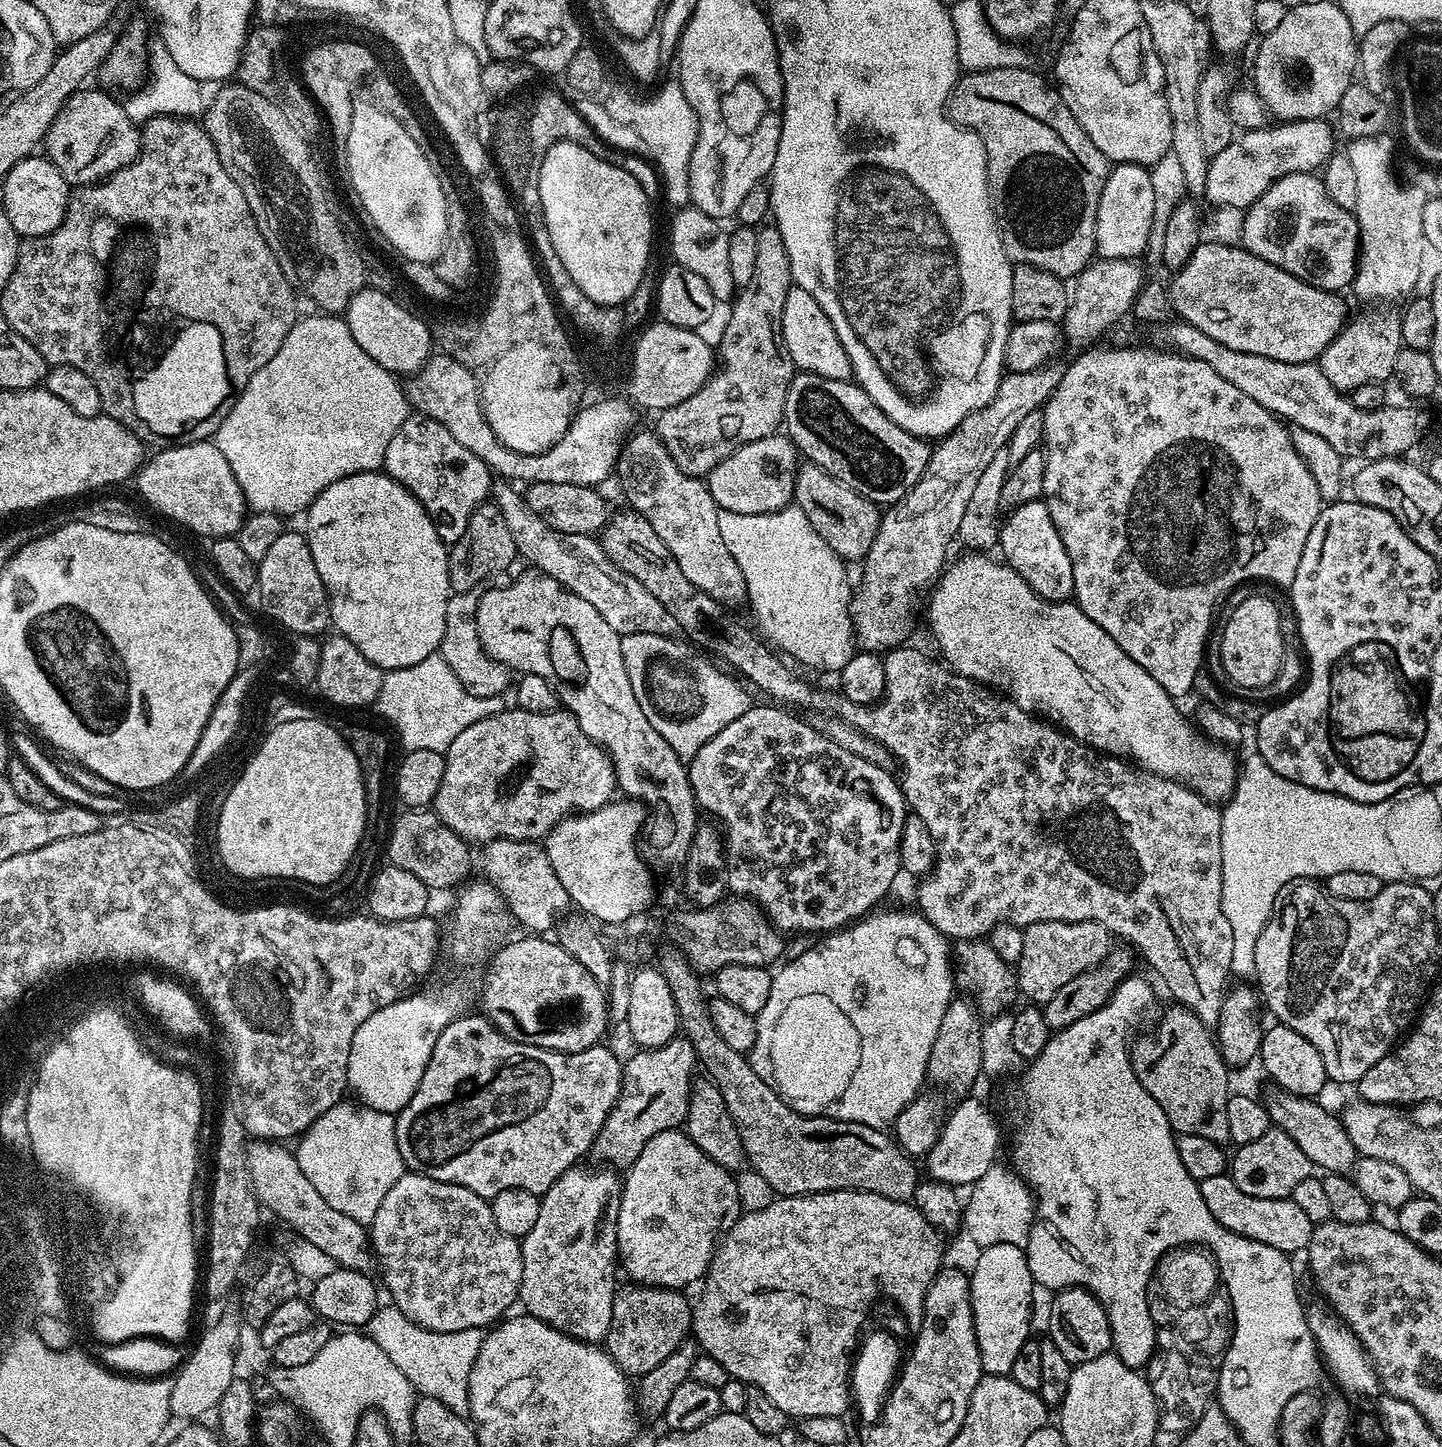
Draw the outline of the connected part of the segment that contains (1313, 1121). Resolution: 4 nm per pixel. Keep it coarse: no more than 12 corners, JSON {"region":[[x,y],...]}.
{"region":[[1269,1087],[1273,1125],[1317,1169],[1348,1174],[1358,1153],[1316,1098]]}

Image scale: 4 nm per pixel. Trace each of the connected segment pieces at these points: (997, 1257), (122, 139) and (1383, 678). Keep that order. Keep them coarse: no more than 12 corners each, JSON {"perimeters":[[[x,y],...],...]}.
{"perimeters":[[[1018,1245],[970,1268],[984,1372],[1007,1376],[1030,1338],[1034,1281]],[[86,89],[44,139],[76,188],[132,164],[141,129],[125,105]],[[1372,638],[1328,668],[1324,718],[1342,734],[1384,736],[1408,724],[1390,682],[1396,638]]]}

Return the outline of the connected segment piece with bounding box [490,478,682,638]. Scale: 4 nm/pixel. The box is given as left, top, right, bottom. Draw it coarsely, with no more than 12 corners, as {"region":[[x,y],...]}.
{"region":[[493,479],[516,555],[620,637],[676,638],[673,614],[596,536],[561,534]]}

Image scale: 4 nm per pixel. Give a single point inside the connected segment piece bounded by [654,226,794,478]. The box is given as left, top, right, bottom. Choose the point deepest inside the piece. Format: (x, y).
(743, 401)

